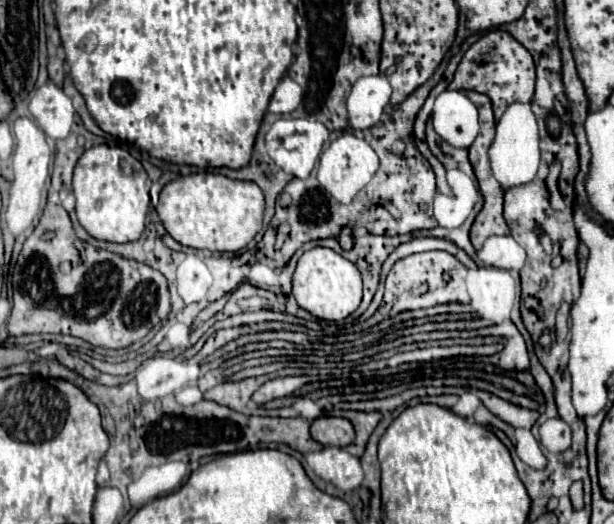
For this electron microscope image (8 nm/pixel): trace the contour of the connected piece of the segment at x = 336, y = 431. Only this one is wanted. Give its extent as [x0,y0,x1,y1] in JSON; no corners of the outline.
[310,416,354,448]

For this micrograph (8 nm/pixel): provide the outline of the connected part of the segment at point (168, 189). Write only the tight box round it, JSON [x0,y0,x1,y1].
[156,172,265,252]

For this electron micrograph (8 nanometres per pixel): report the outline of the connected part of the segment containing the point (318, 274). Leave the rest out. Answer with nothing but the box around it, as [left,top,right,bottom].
[292,246,362,320]

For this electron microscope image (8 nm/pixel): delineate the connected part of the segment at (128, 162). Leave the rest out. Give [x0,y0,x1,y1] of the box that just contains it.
[74,144,150,242]

